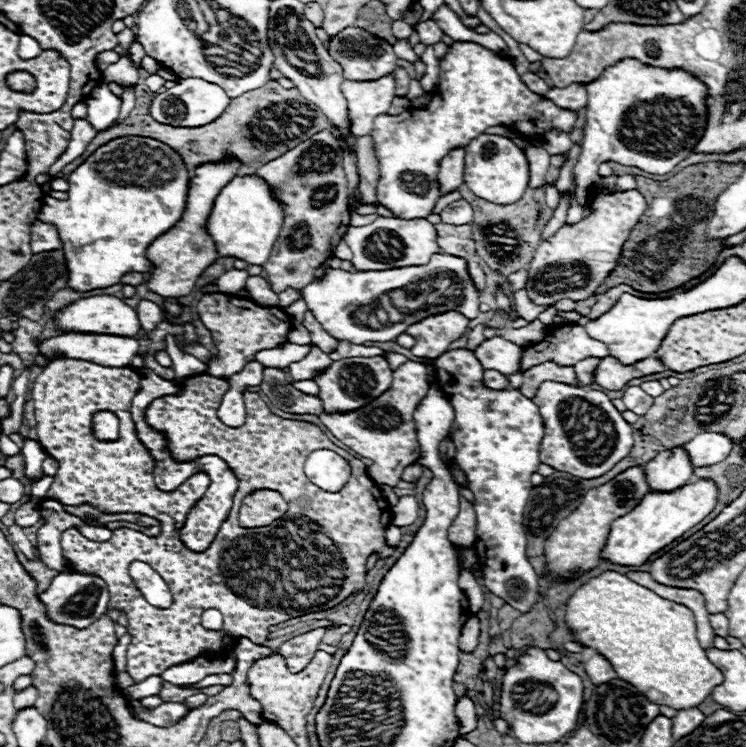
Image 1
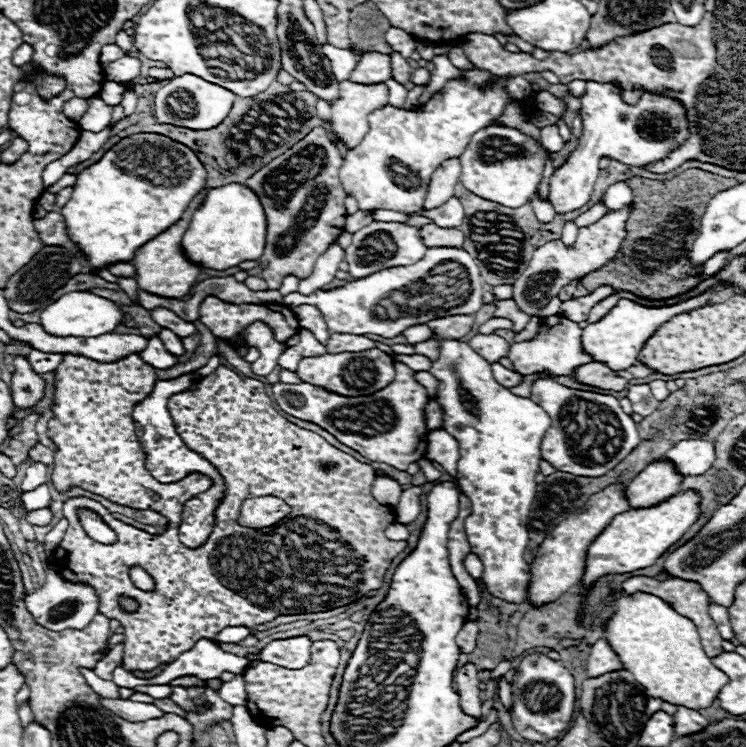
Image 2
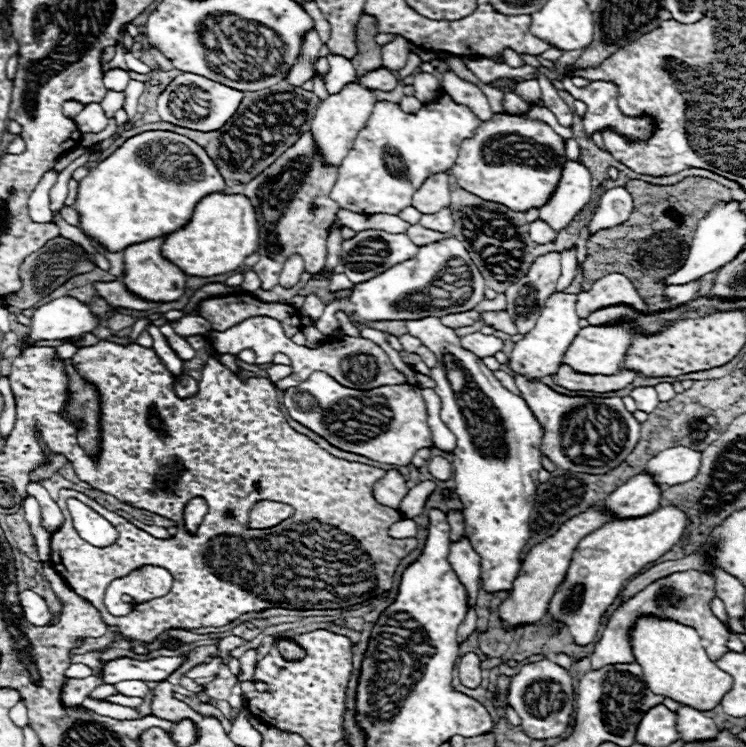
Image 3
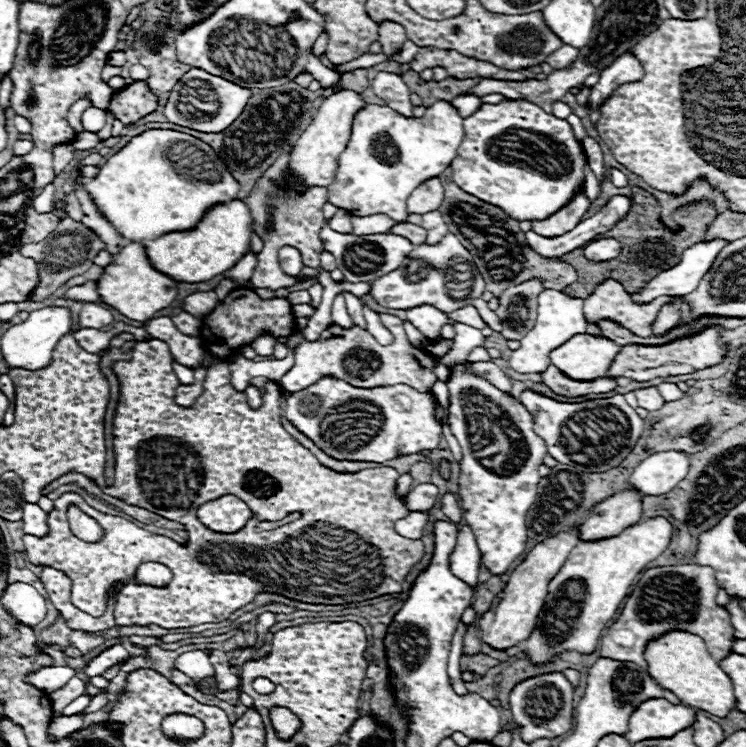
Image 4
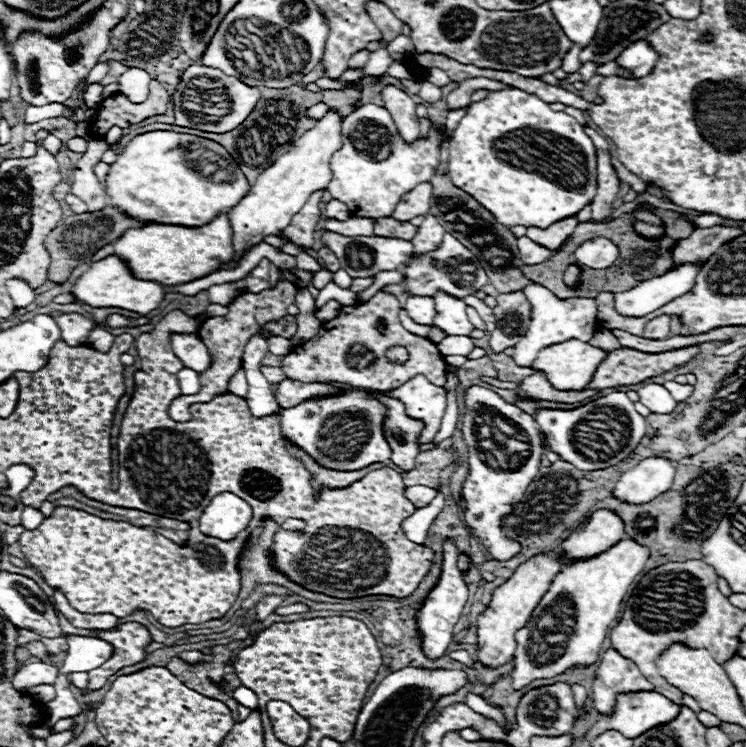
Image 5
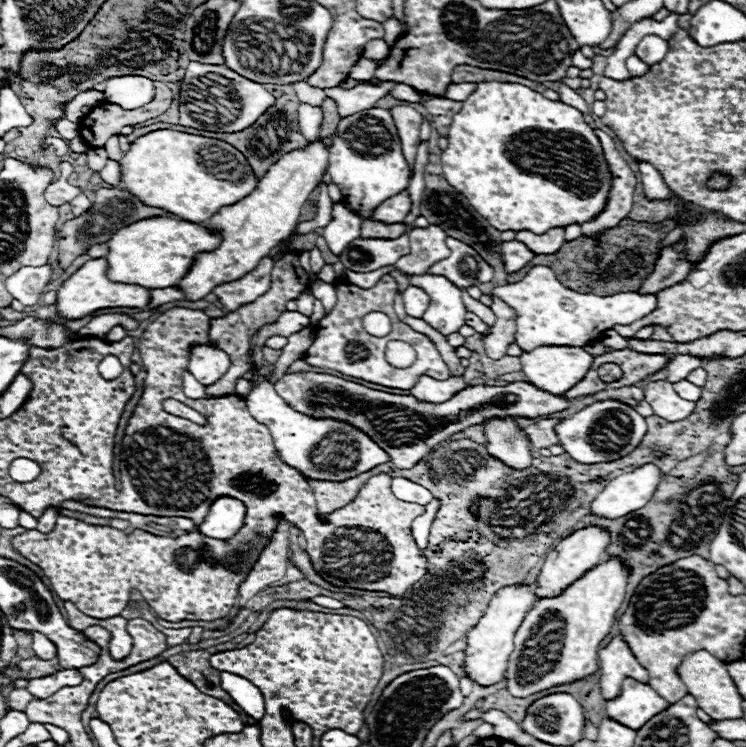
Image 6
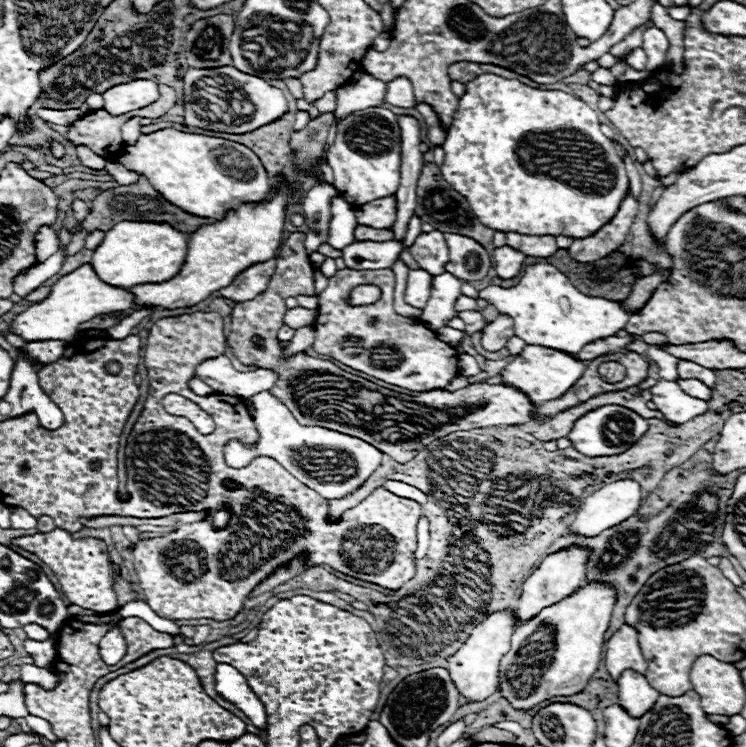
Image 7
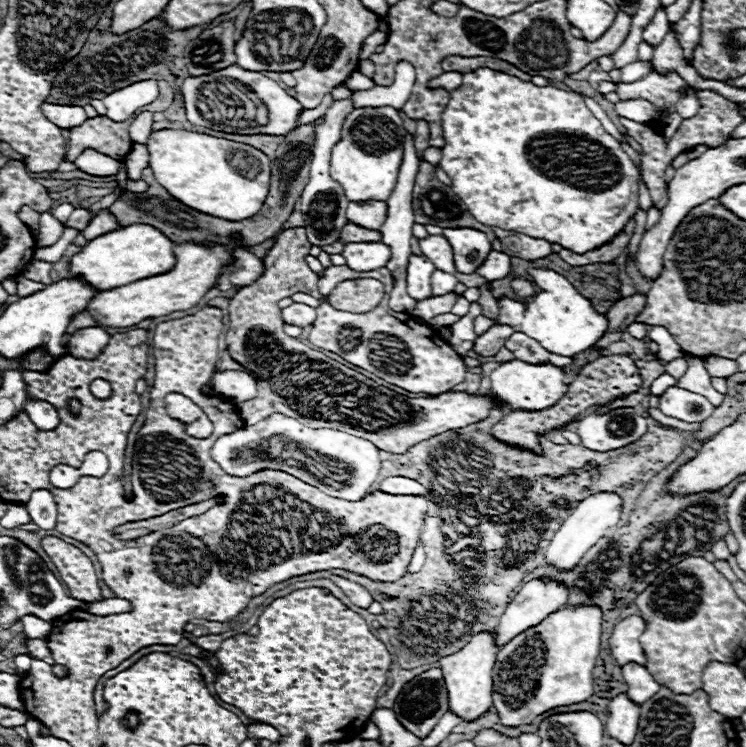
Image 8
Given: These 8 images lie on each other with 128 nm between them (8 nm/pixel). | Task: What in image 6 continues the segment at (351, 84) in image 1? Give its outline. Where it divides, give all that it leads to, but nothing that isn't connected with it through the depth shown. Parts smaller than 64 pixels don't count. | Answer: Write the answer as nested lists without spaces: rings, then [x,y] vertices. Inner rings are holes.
[[[324,138],[308,142],[304,148],[292,150],[292,154],[284,154],[284,158],[276,162],[276,166],[270,166],[266,170],[252,194],[232,206],[224,206],[206,222],[210,230],[222,232],[222,244],[214,252],[198,254],[190,272],[178,284],[186,292],[188,300],[200,300],[210,294],[214,286],[244,276],[246,272],[256,268],[258,262],[268,256],[274,246],[278,246],[286,236],[292,234],[294,226],[298,224],[302,206],[308,202],[310,192],[324,178],[324,172],[328,168],[328,154],[330,148],[324,144]]]

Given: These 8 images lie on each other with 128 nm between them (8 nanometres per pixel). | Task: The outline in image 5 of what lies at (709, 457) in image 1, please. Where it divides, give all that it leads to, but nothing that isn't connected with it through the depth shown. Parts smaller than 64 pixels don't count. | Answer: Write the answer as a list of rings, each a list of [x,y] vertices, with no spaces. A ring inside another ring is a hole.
[[[648,458],[630,468],[618,482],[612,496],[630,502],[644,504],[658,494],[670,490],[676,474],[676,462],[668,458]]]

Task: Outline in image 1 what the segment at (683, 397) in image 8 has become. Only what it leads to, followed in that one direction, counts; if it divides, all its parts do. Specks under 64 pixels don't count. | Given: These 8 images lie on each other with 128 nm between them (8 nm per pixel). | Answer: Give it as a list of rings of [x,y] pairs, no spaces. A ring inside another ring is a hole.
[[[630,386],[624,390],[624,396],[622,396],[624,404],[628,410],[632,410],[634,414],[642,416],[648,412],[648,408],[652,406],[652,396],[648,396],[640,386]]]

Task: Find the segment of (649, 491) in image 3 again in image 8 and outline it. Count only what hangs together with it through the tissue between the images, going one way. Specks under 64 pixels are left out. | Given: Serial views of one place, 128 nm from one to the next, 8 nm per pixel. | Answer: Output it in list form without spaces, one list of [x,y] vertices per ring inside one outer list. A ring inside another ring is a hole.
[[[546,578],[530,580],[522,586],[516,598],[508,604],[506,612],[496,626],[496,644],[504,646],[516,634],[536,626],[556,608],[568,604],[568,586],[566,582],[552,582]]]

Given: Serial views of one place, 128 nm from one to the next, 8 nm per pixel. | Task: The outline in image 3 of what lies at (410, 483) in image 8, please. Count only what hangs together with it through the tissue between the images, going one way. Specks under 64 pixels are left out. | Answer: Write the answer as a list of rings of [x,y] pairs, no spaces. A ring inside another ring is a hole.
[[[424,480],[420,484],[416,484],[414,488],[408,490],[408,494],[402,498],[398,510],[400,514],[404,514],[404,518],[414,518],[418,514],[422,514],[426,498],[436,490],[436,484],[432,480]]]

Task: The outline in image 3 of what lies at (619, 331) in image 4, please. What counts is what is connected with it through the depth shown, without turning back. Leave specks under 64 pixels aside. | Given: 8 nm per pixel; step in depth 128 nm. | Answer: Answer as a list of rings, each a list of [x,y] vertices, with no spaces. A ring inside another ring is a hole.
[[[606,306],[606,308],[600,308],[600,310],[592,312],[586,320],[592,326],[602,326],[602,324],[616,322],[622,316],[632,316],[636,320],[636,324],[640,324],[640,320],[638,320],[640,312],[636,312],[632,306]]]

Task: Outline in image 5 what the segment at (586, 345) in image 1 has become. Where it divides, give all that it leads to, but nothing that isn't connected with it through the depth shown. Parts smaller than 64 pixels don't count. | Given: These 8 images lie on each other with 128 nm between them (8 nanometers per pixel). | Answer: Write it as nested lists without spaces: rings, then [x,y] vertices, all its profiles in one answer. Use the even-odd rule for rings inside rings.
[[[540,284],[526,286],[524,294],[528,296],[528,300],[532,304],[532,320],[530,320],[530,326],[528,326],[526,334],[522,336],[522,340],[514,346],[516,350],[514,350],[512,358],[518,366],[530,368],[532,362],[536,360],[538,352],[546,346],[560,344],[560,342],[566,342],[572,338],[588,342],[592,338],[592,334],[598,330],[594,298],[566,298],[566,300],[562,300],[554,292],[550,292],[548,288],[544,288]]]

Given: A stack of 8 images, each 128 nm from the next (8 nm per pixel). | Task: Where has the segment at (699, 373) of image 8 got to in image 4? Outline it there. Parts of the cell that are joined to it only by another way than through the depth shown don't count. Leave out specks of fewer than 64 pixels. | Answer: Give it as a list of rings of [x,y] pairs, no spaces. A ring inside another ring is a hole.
[[[664,382],[664,384],[658,384],[656,388],[658,388],[660,396],[664,398],[664,402],[672,402],[672,400],[678,400],[678,398],[684,396],[684,392],[678,390],[676,384],[666,384],[666,382]]]

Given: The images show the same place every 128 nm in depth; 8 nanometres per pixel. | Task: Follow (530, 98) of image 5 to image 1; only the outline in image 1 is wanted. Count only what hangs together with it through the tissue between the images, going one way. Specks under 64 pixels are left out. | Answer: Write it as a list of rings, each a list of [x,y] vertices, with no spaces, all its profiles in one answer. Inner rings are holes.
[[[480,134],[466,146],[464,182],[478,196],[496,204],[512,204],[522,198],[528,186],[528,160],[512,140],[502,136]]]

